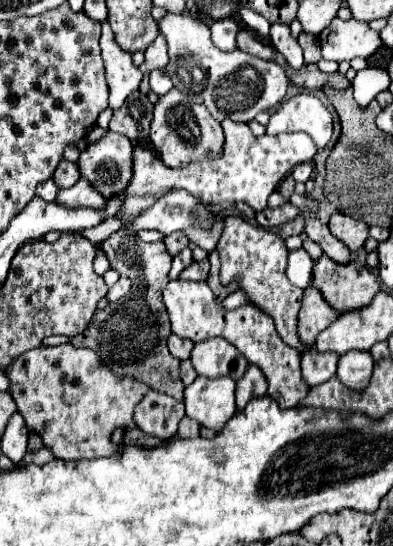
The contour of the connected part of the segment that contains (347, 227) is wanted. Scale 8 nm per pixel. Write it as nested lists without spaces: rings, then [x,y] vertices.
[[[340,212],[332,214],[328,226],[330,226],[332,234],[352,252],[362,248],[368,238],[368,224],[364,224],[362,220],[354,220],[354,218],[340,214]]]

